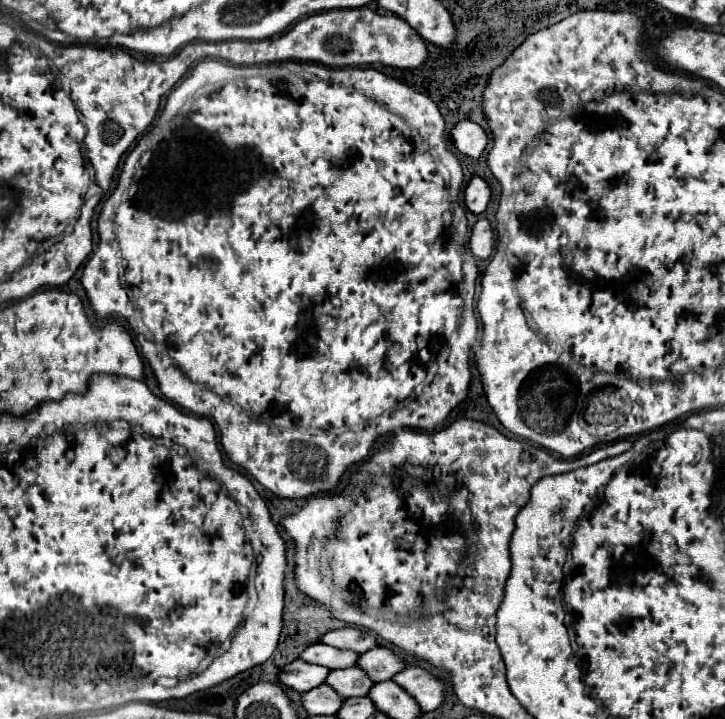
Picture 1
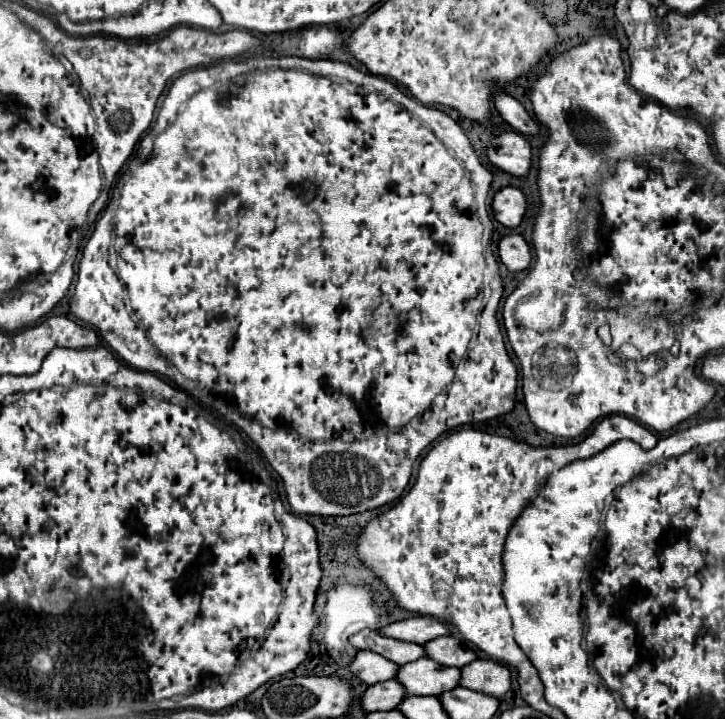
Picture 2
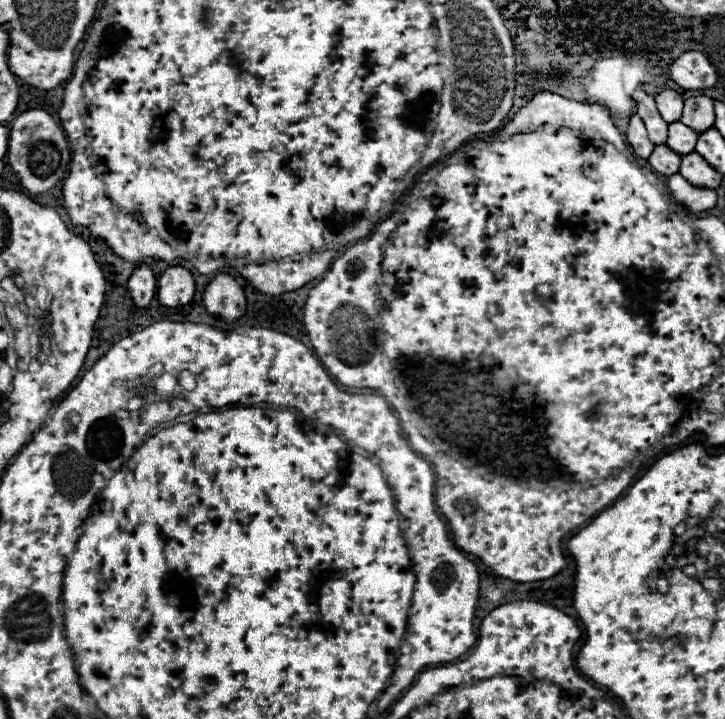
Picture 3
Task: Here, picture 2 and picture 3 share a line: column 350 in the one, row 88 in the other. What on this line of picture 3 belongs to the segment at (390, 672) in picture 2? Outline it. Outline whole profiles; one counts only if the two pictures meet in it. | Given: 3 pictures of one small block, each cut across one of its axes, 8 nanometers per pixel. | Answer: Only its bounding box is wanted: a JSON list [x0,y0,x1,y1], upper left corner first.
[654,88,684,122]

